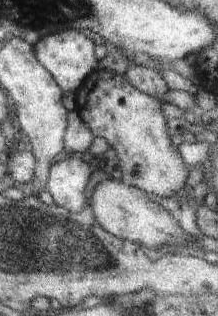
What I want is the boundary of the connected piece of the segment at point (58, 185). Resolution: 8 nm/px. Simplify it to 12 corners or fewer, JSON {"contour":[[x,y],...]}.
{"contour":[[51,163],[46,191],[54,204],[79,213],[87,200],[90,165]]}

